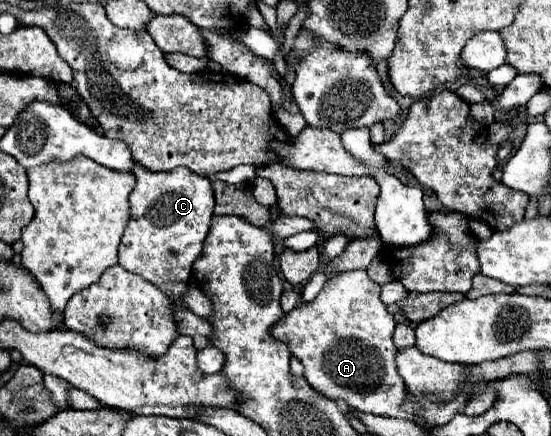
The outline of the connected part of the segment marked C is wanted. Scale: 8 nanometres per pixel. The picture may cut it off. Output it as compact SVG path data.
M135 163L133 173L137 177L137 185L131 193L131 219L119 247L119 265L141 275L171 299L171 309L181 335L203 335L211 339L211 323L187 309L181 299L189 289L193 259L201 253L203 239L209 231L215 207L211 181L187 167L153 173Z

